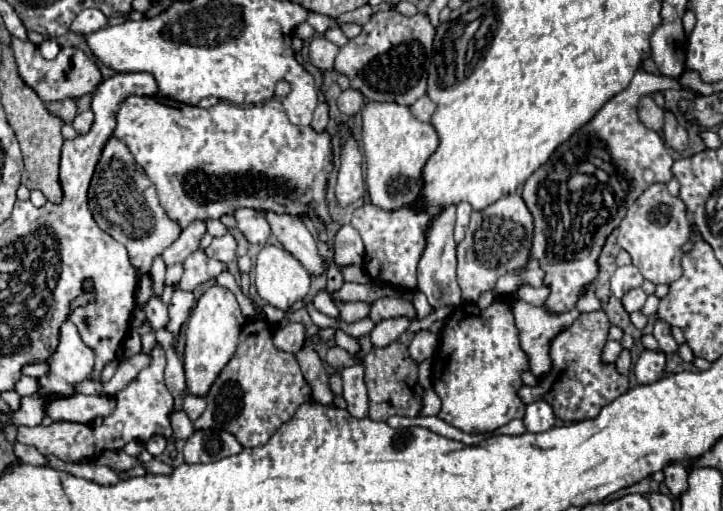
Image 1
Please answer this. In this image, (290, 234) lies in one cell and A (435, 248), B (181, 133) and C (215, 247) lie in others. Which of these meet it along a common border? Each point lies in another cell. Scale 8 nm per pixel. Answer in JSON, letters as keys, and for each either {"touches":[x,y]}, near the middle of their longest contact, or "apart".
{"A":"apart","B":{"touches":[283,212]},"C":"apart"}

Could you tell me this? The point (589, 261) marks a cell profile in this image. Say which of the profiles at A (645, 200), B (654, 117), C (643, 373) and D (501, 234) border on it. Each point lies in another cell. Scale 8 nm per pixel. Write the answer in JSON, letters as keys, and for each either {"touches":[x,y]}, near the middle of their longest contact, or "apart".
{"A":{"touches":[636,200]},"B":{"touches":[640,118]},"C":"apart","D":{"touches":[532,222]}}

